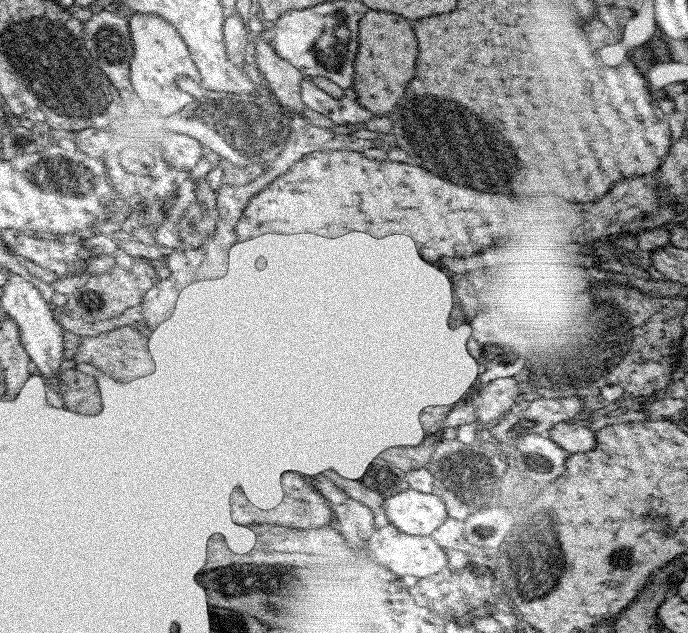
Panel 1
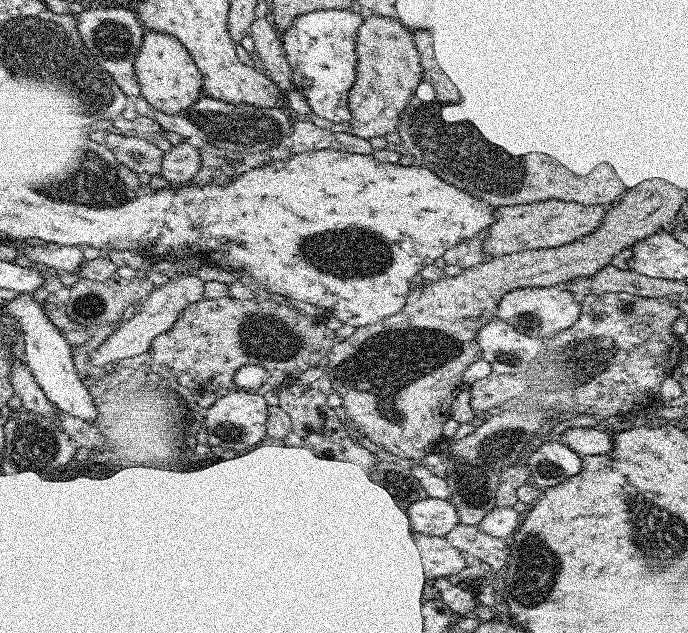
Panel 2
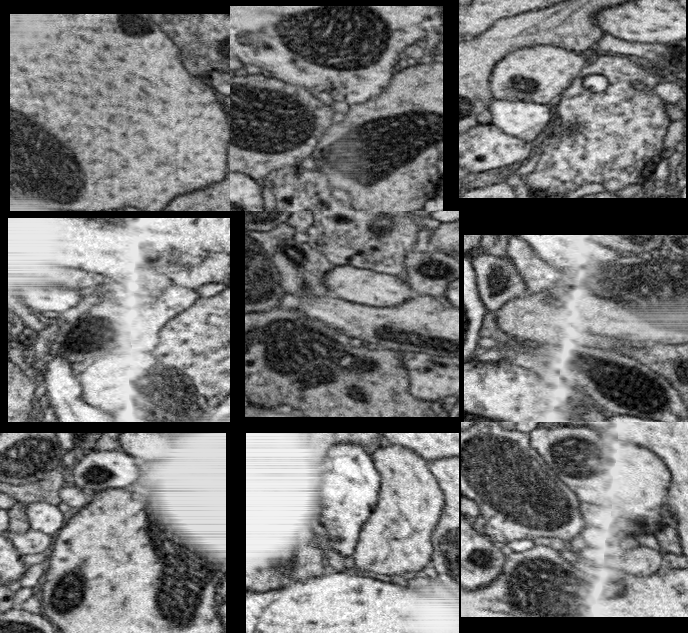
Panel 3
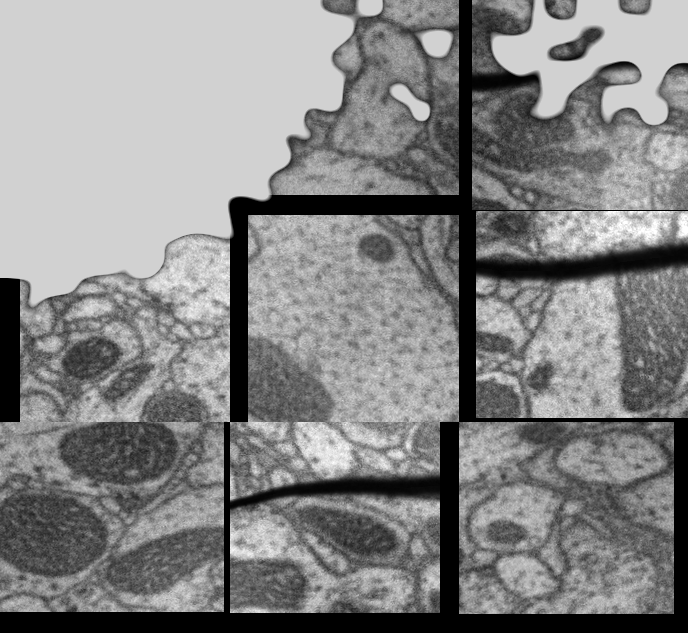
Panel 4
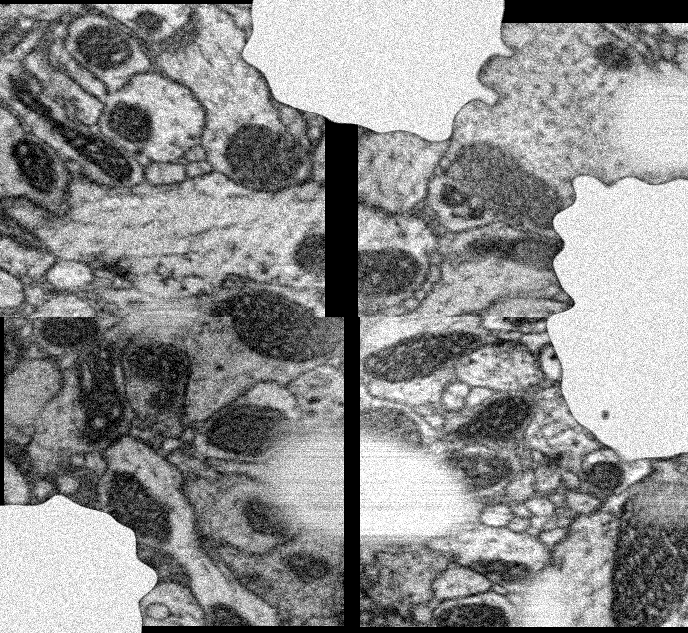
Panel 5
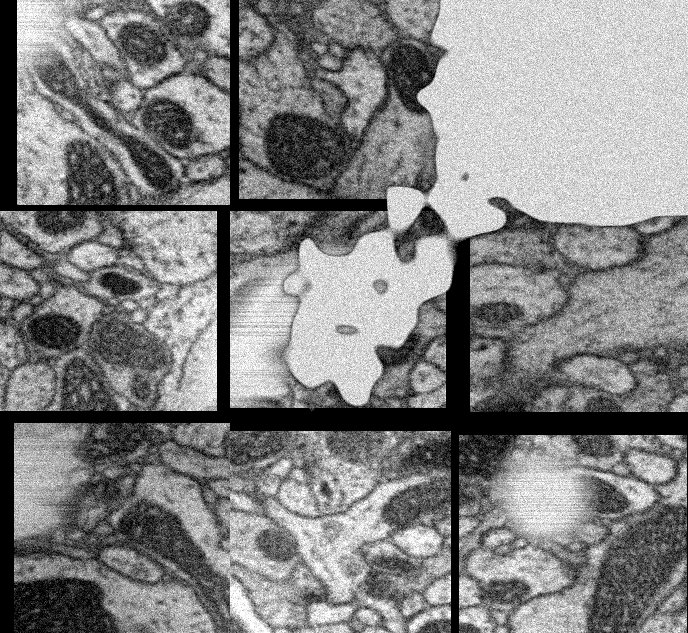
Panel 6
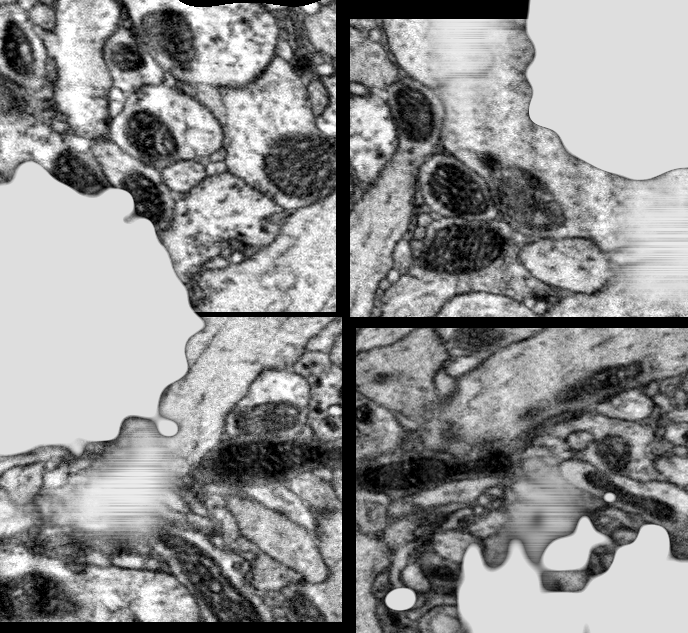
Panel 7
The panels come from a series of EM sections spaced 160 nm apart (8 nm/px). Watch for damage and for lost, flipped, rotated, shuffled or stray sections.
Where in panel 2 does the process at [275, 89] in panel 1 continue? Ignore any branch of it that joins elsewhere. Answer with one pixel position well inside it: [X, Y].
[266, 39]

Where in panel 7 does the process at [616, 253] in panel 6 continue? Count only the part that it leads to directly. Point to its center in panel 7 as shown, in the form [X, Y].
[575, 265]

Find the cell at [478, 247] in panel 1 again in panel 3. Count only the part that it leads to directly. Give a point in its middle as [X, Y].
[309, 10]

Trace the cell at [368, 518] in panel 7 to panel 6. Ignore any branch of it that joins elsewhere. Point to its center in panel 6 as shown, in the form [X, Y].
[343, 448]

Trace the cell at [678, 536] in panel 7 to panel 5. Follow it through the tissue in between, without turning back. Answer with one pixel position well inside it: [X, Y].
[610, 471]

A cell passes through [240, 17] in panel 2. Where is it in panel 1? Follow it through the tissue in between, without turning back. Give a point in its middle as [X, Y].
[235, 37]

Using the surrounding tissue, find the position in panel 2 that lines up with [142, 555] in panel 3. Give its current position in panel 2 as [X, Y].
[603, 555]

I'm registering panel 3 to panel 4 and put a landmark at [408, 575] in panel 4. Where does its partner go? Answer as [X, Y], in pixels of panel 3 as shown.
[663, 419]

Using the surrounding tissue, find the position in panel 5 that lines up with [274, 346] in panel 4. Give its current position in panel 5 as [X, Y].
[497, 144]

